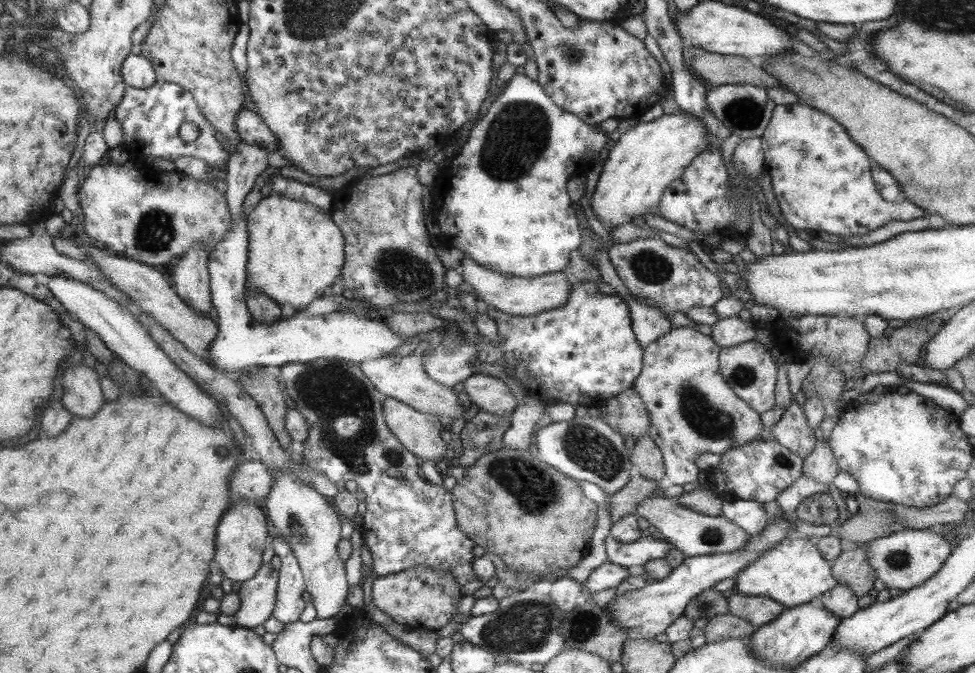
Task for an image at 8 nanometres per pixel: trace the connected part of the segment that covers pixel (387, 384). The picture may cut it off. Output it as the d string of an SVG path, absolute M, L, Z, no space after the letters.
M420 342L411 355L403 357L386 355L381 356L381 358L375 358L375 360L363 360L358 365L363 374L369 378L371 384L374 384L374 387L378 389L382 397L401 401L402 404L409 405L410 408L421 413L448 416L450 419L462 418L466 421L467 417L463 417L464 408L460 406L457 394L454 393L453 389L437 383L423 371L421 356L423 356L423 350L426 347L425 342Z

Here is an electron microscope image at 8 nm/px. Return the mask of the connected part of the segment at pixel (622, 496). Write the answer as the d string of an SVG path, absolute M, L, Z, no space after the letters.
M633 468L627 484L620 491L611 494L607 500L611 523L619 521L623 515L634 513L637 503L649 497L655 487L657 487L656 482L642 477L638 470Z

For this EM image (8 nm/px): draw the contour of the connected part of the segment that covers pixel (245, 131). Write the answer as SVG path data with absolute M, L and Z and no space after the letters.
M243 108L241 112L237 112L235 133L239 136L239 140L245 144L255 144L255 146L273 148L273 150L278 149L275 135L269 131L269 127L265 125L255 110Z

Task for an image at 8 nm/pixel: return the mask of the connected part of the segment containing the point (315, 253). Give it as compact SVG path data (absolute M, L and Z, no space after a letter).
M281 194L262 197L253 210L245 216L247 227L247 262L245 264L245 291L265 293L275 300L286 313L302 311L314 298L319 298L323 288L333 284L341 275L343 256L343 235L334 222L332 213L323 213L307 201L295 201Z

